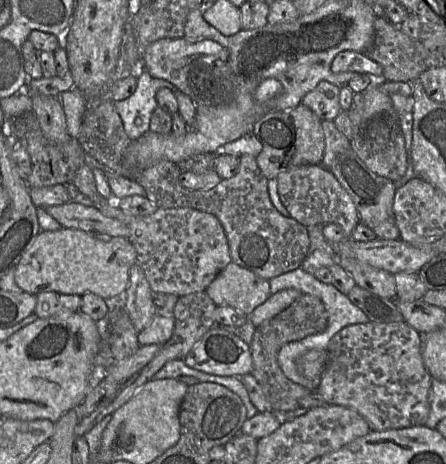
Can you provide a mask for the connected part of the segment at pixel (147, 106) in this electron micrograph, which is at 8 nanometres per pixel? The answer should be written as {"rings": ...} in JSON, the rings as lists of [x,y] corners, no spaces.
{"rings":[[[143,71],[137,76],[137,87],[131,96],[124,100],[114,101],[124,130],[132,141],[149,131],[150,118],[158,107],[156,94],[161,88],[170,89],[179,102],[174,91],[177,88],[173,84],[167,80],[155,78],[147,71]]]}

